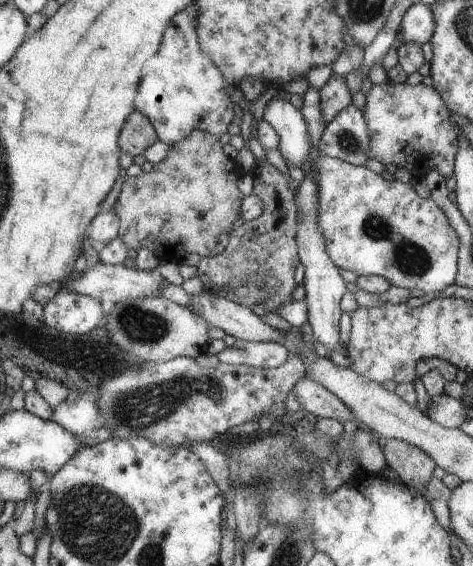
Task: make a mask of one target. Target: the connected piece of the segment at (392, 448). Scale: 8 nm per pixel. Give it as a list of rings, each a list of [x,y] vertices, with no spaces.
[[[382,441],[385,459],[407,487],[423,489],[433,476],[436,463],[422,449],[406,441]]]

